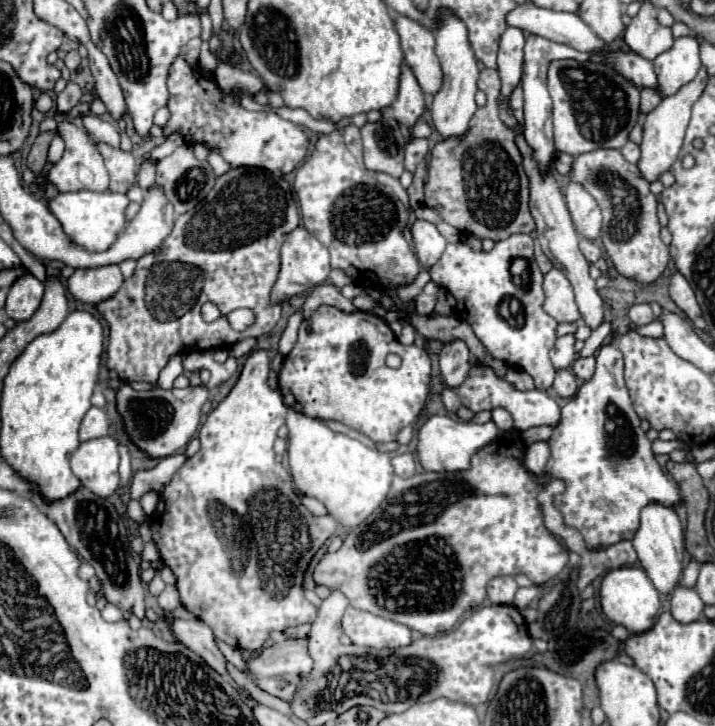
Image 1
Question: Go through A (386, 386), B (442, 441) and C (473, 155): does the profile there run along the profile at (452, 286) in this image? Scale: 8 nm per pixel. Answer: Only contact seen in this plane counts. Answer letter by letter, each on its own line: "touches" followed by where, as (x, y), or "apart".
A: apart
B: apart
C: touches (512, 235)

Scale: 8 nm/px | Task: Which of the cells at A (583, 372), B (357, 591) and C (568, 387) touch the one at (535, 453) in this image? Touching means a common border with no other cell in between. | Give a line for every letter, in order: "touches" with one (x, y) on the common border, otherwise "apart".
A: apart
B: touches (525, 464)
C: apart

